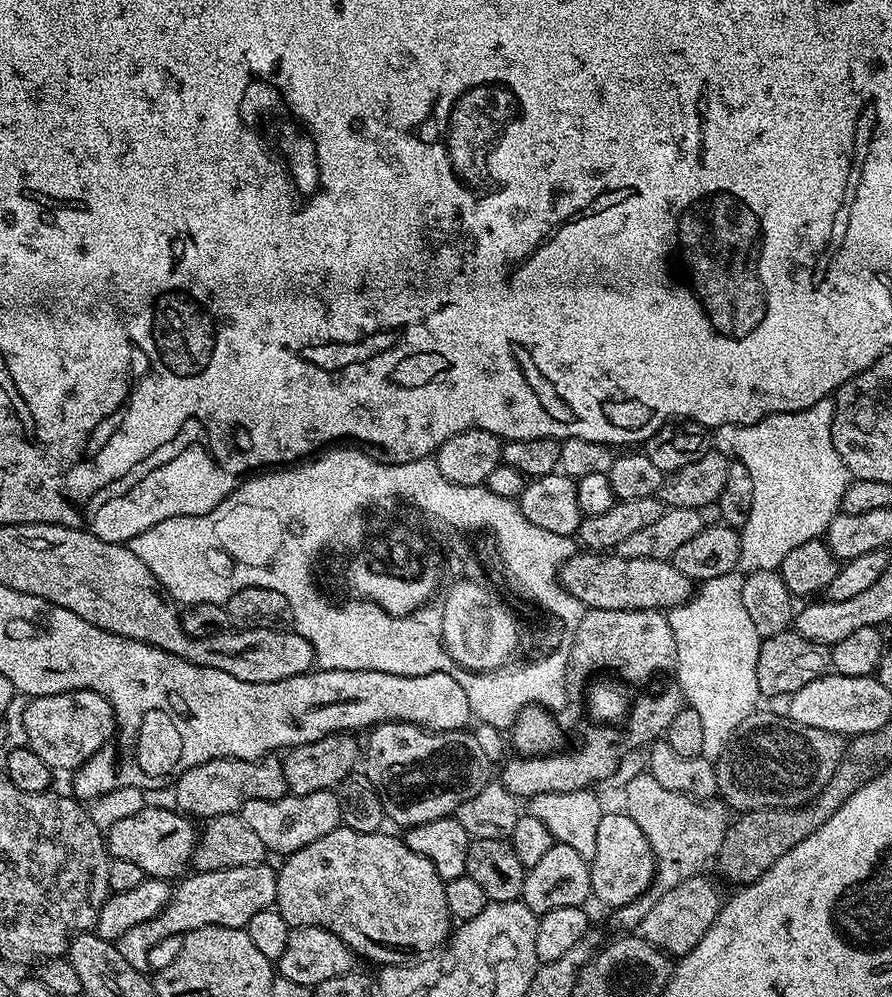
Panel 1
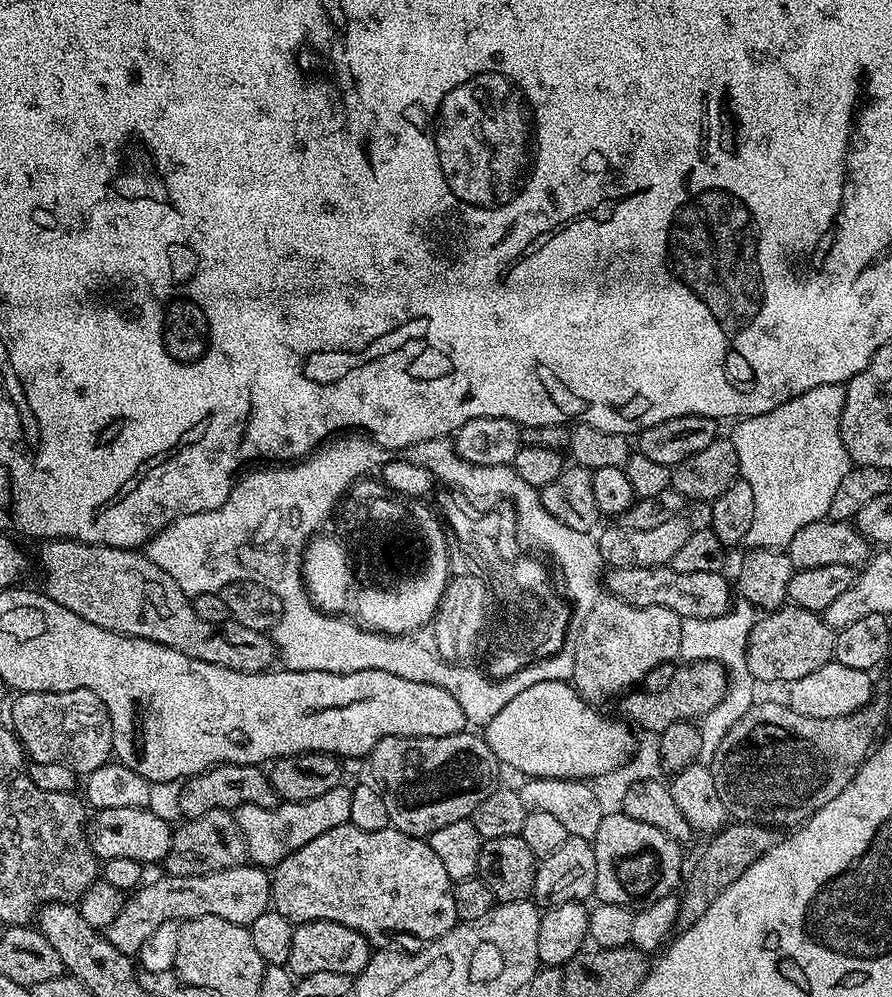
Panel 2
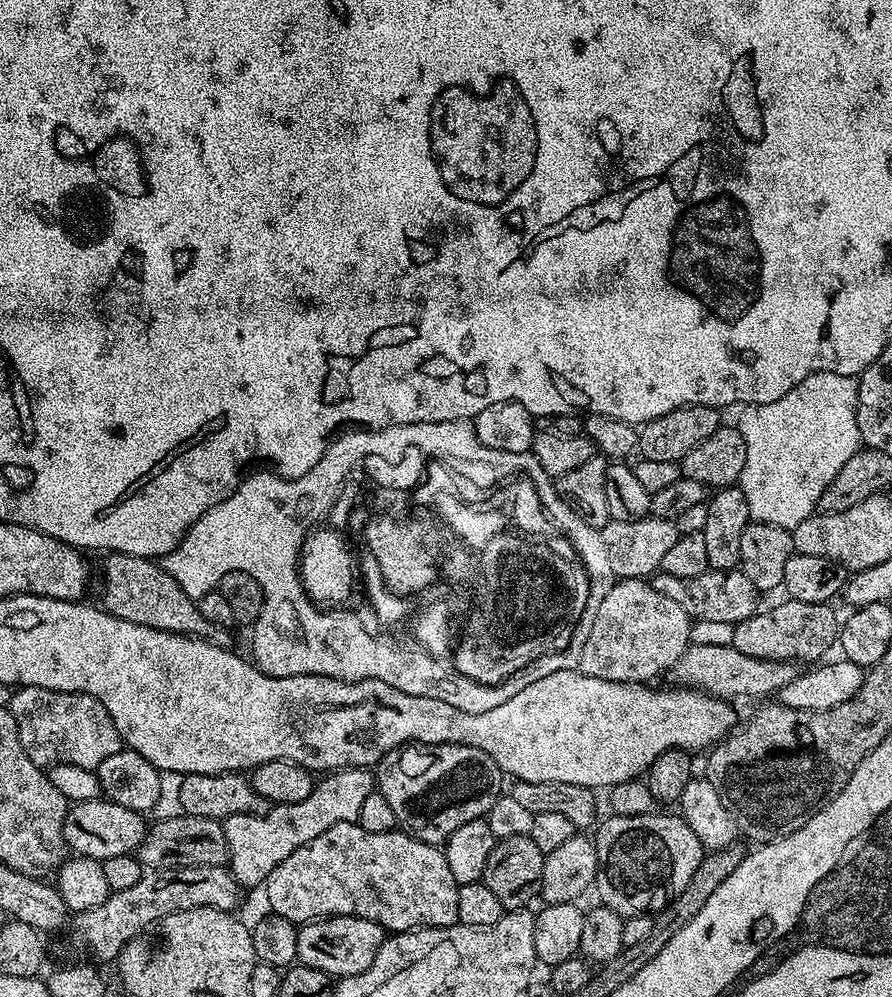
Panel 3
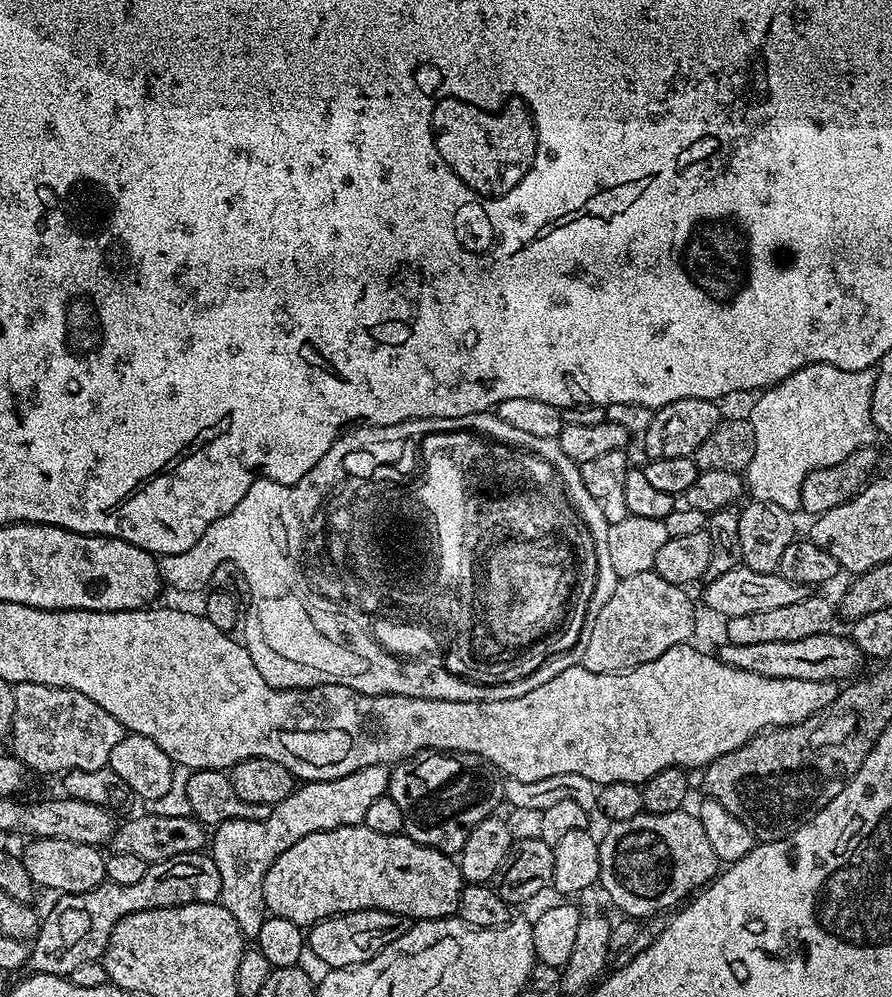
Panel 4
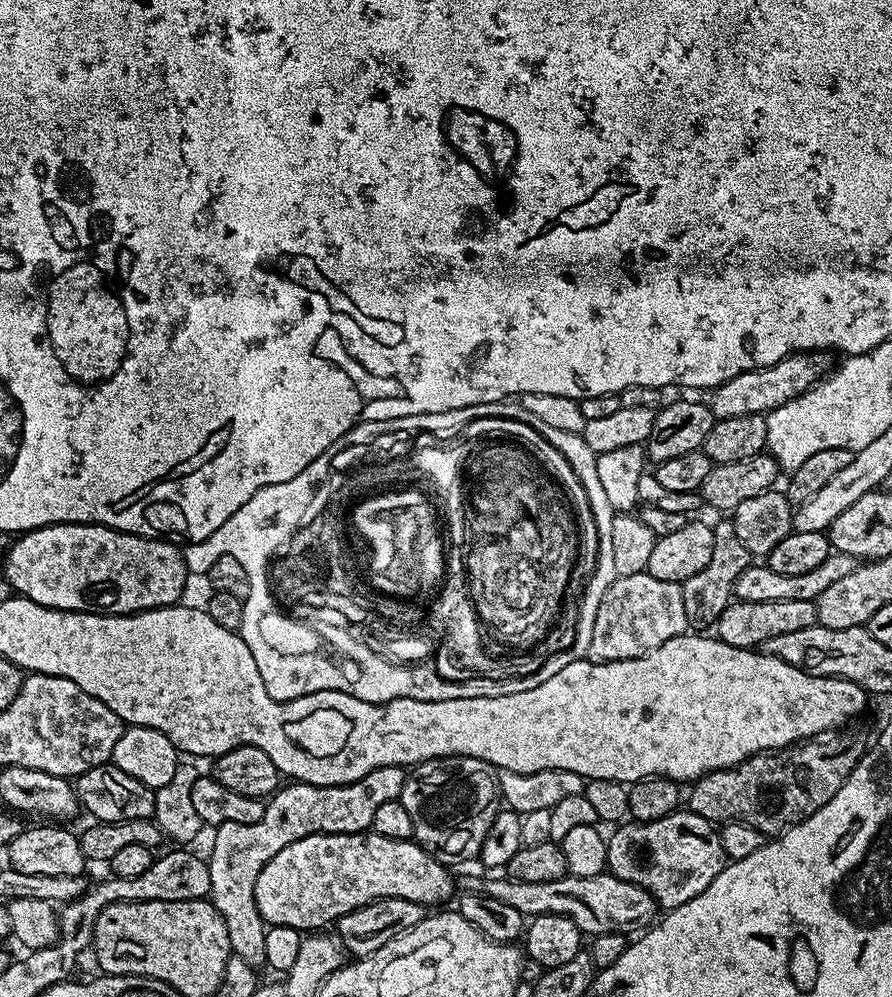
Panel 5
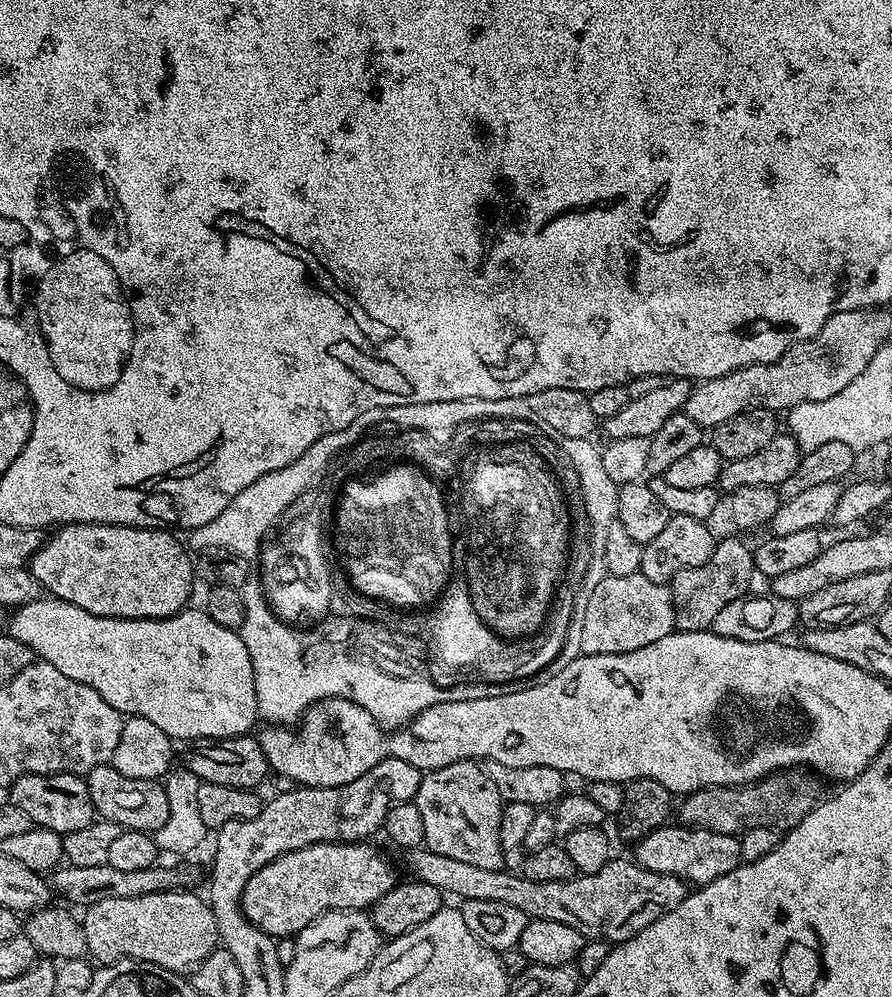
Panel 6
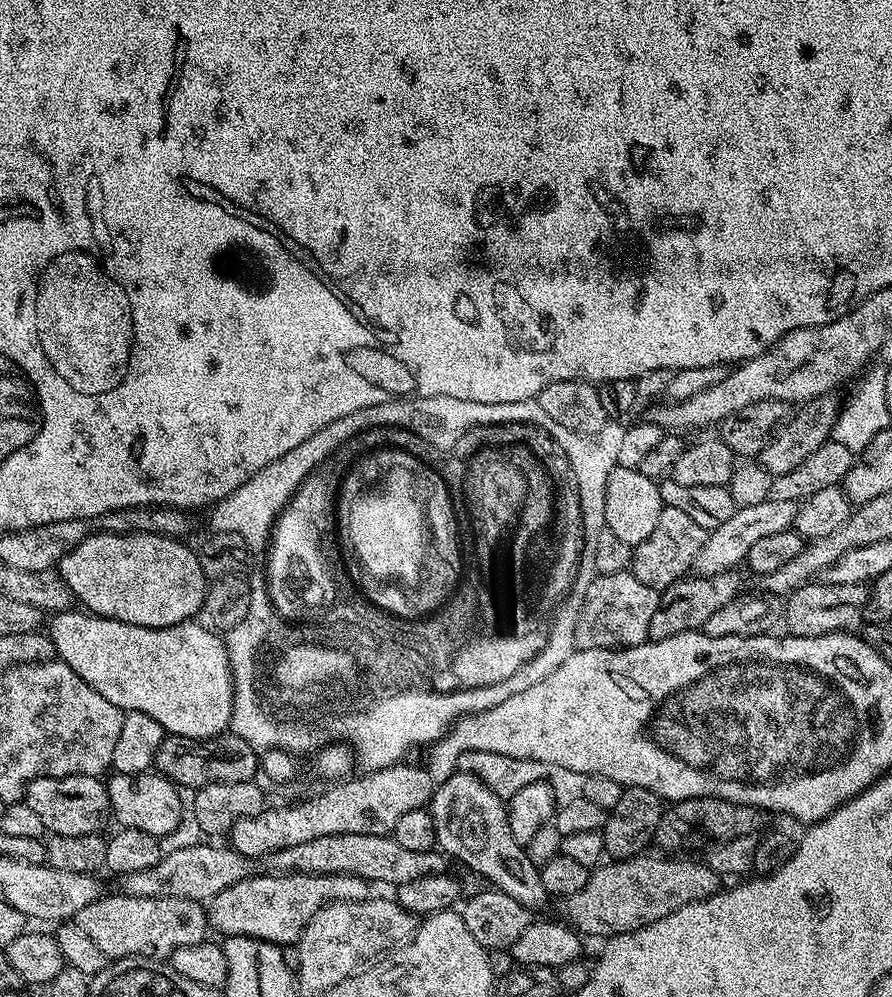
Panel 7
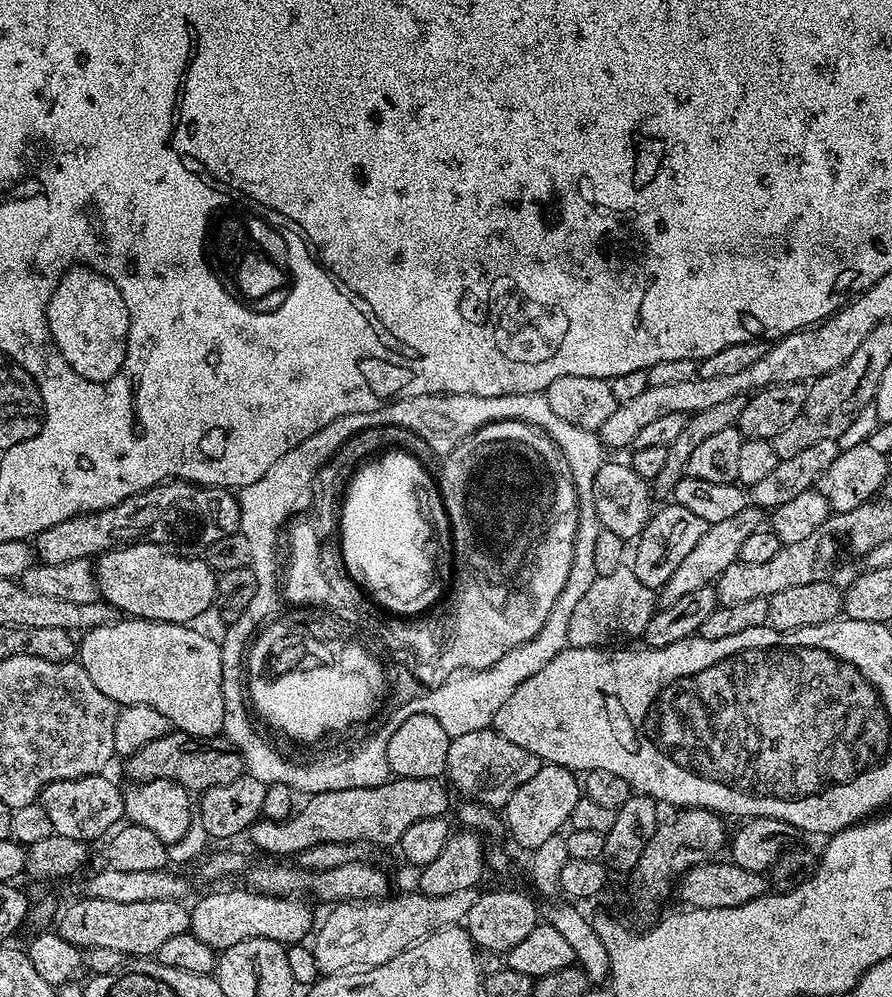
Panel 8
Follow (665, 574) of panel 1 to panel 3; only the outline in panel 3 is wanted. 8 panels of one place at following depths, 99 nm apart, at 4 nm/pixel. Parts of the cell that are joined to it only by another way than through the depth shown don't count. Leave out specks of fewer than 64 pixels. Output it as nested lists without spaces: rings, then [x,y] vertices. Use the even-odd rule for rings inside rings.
[[[709,570],[694,578],[674,578],[656,574],[651,577],[650,583],[654,590],[658,590],[658,594],[666,594],[668,598],[674,598],[674,602],[678,602],[686,610],[686,614],[696,622],[705,620],[738,625],[758,611],[756,604],[758,591],[754,583],[746,578],[746,574],[739,570],[730,572]]]

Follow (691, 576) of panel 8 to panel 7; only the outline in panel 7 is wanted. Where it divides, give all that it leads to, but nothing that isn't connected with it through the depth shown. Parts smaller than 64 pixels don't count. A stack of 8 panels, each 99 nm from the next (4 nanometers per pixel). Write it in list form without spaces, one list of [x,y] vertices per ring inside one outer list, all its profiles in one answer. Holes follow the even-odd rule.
[[[771,498],[758,502],[757,505],[737,507],[734,518],[729,518],[722,522],[722,526],[709,531],[702,550],[698,550],[698,558],[694,558],[692,572],[698,576],[717,576],[739,569],[747,561],[751,548],[761,538],[766,538],[769,534],[782,534],[792,528],[797,507],[797,501]]]

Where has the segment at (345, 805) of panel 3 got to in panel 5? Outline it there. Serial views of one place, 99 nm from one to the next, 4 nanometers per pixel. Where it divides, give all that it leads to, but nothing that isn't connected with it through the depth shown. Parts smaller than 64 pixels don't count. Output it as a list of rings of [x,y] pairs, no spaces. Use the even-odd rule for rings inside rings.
[[[382,766],[378,770],[370,770],[370,774],[366,774],[366,778],[358,778],[358,782],[338,786],[292,782],[289,788],[281,787],[265,803],[264,813],[258,822],[215,825],[212,853],[206,856],[210,870],[208,896],[226,922],[226,934],[230,934],[230,946],[235,955],[253,966],[265,963],[265,941],[269,925],[264,923],[262,914],[258,914],[258,906],[254,902],[254,882],[258,882],[262,866],[266,866],[266,862],[270,862],[278,850],[290,846],[290,842],[298,842],[298,838],[323,832],[346,834],[369,831],[374,822],[374,813],[386,802],[400,798],[405,779],[403,767]]]

